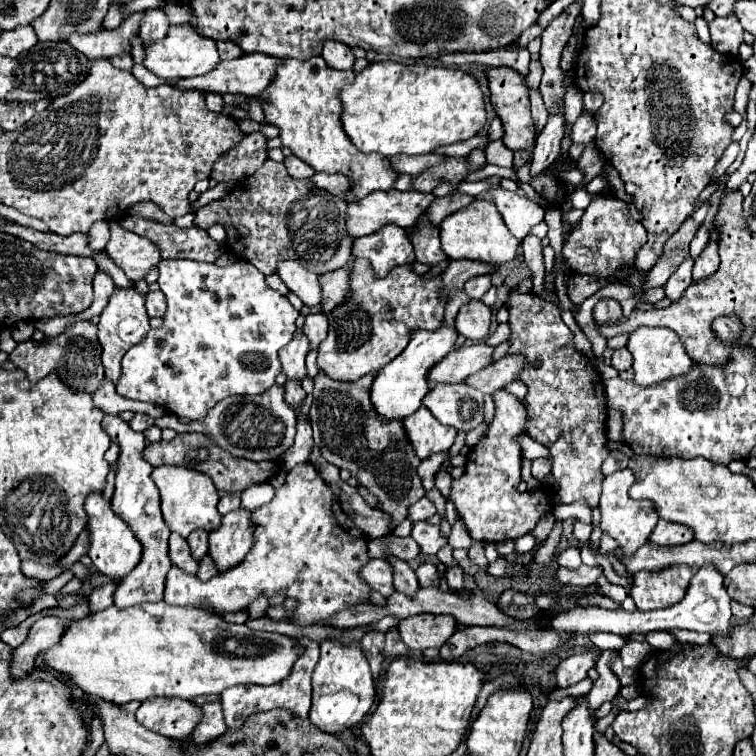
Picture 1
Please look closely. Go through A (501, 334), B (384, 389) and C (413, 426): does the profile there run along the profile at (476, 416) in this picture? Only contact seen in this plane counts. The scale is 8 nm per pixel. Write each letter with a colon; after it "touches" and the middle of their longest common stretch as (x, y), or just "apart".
A: apart
B: touches (424, 396)
C: touches (439, 419)

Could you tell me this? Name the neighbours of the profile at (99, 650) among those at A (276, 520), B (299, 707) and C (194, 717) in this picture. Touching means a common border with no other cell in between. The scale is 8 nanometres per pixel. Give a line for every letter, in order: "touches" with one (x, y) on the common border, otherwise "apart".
A: touches (191, 608)
B: touches (273, 683)
C: touches (166, 696)

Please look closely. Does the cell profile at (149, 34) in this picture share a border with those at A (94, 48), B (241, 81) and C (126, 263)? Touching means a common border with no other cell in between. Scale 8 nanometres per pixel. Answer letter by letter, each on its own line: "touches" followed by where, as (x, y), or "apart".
A: touches (140, 23)
B: apart
C: apart

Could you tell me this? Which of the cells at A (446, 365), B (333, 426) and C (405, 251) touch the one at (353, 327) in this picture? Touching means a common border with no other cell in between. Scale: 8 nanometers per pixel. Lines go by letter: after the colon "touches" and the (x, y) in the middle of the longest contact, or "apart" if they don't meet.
A: apart
B: touches (345, 381)
C: touches (374, 272)

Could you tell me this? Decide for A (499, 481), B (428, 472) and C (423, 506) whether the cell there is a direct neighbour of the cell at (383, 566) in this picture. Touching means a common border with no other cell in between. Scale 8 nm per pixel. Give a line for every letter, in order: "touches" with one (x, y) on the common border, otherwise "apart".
A: apart
B: apart
C: apart

